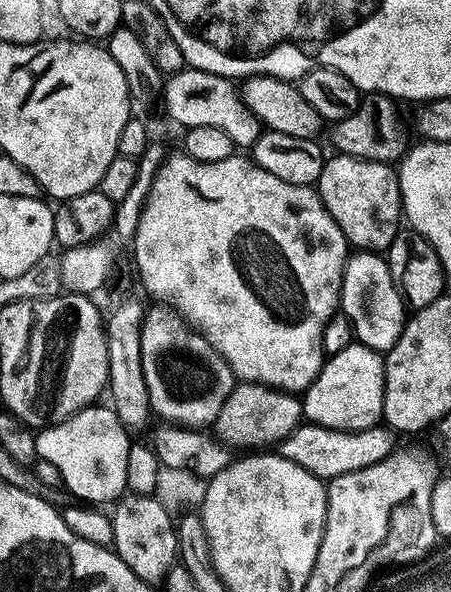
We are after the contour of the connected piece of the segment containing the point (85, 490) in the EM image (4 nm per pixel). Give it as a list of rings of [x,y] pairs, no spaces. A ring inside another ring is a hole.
[[[87,407],[79,413],[73,413],[67,421],[62,421],[59,425],[49,425],[36,437],[38,457],[52,463],[52,467],[56,467],[56,471],[60,471],[63,486],[73,492],[82,503],[100,503],[96,501],[114,503],[127,492],[126,480],[128,479],[128,451],[132,444],[131,434],[126,426],[120,423],[113,408],[98,408]]]

